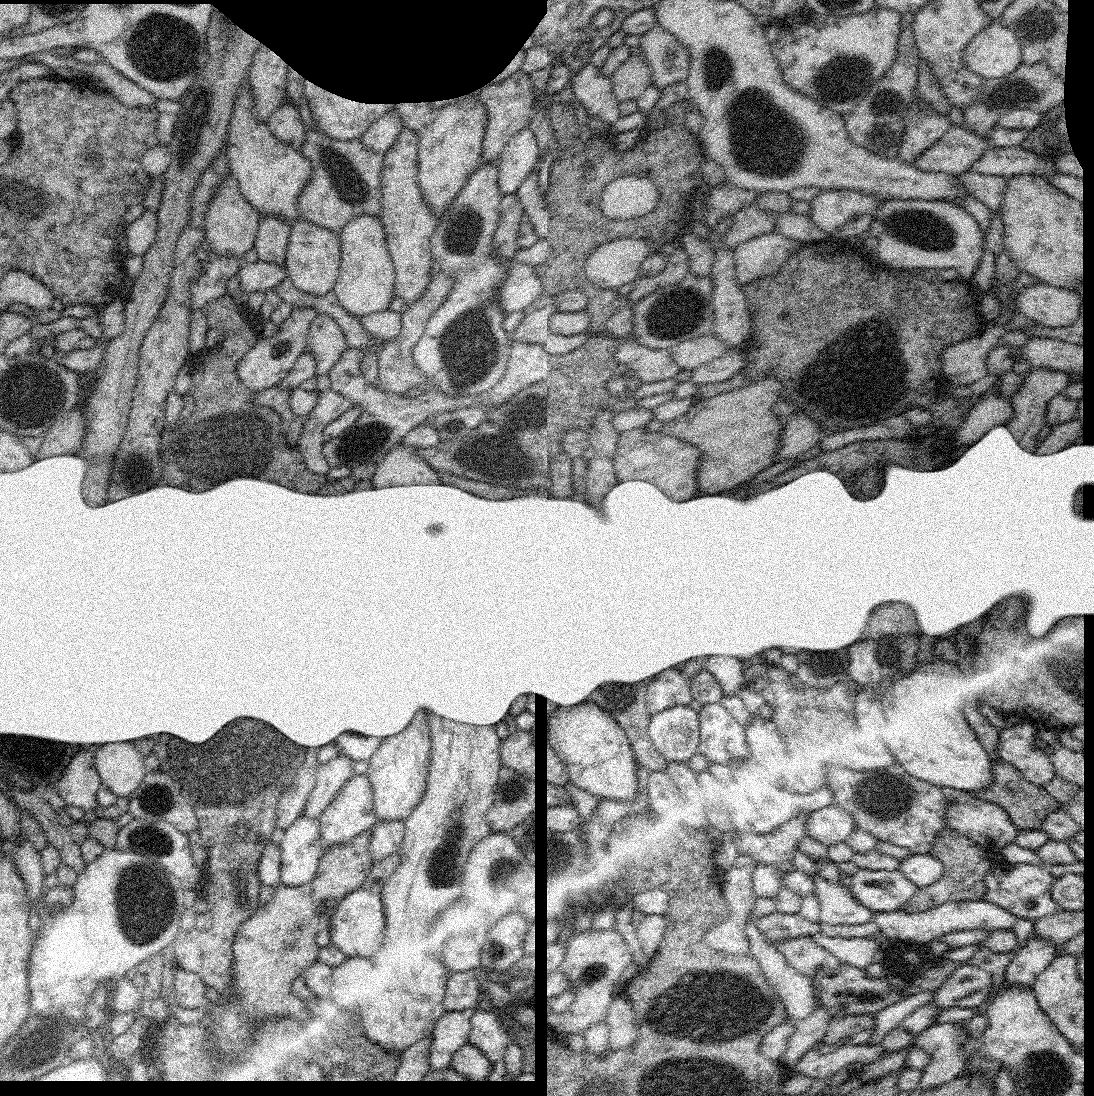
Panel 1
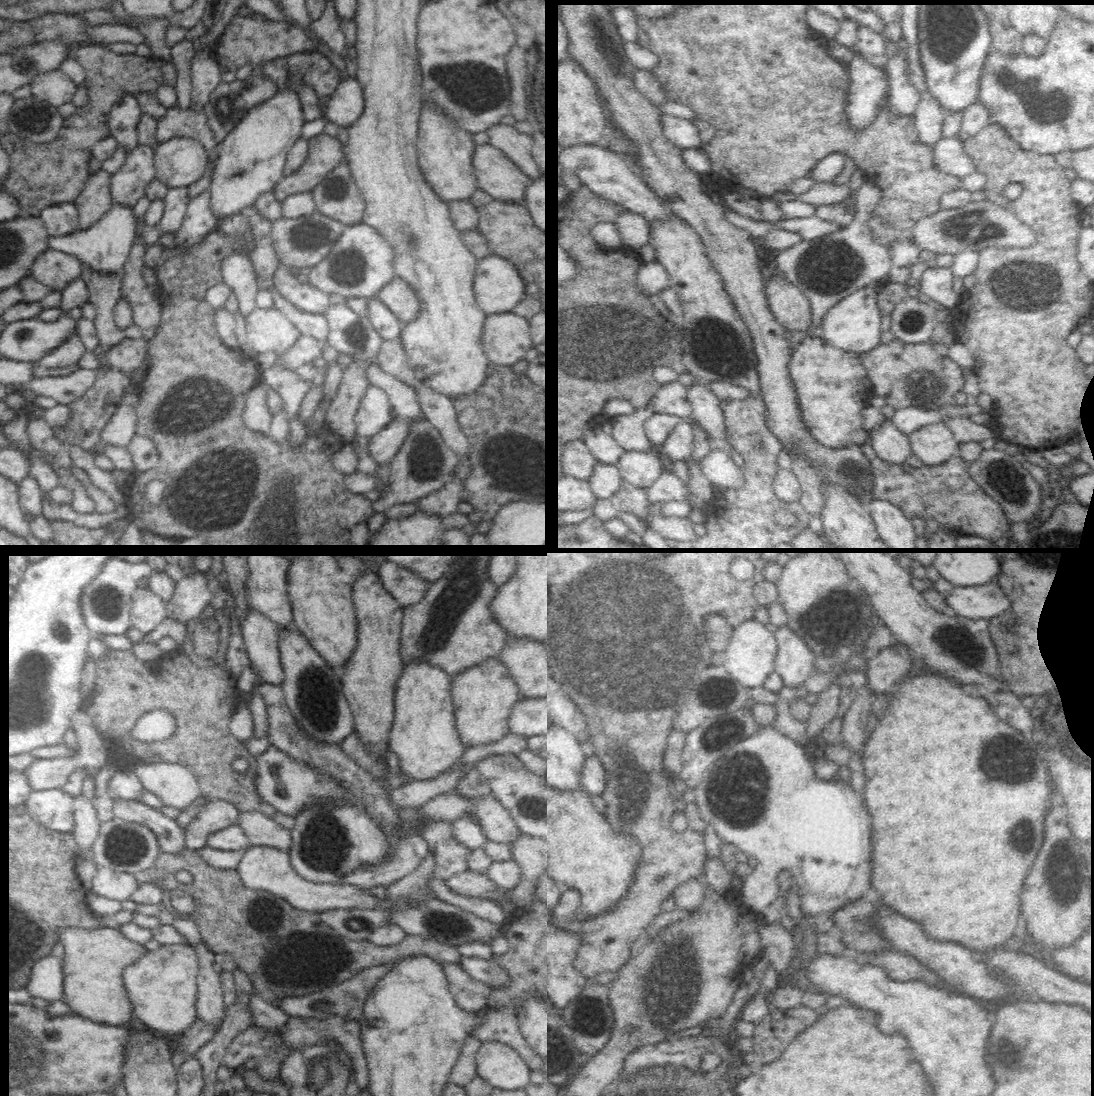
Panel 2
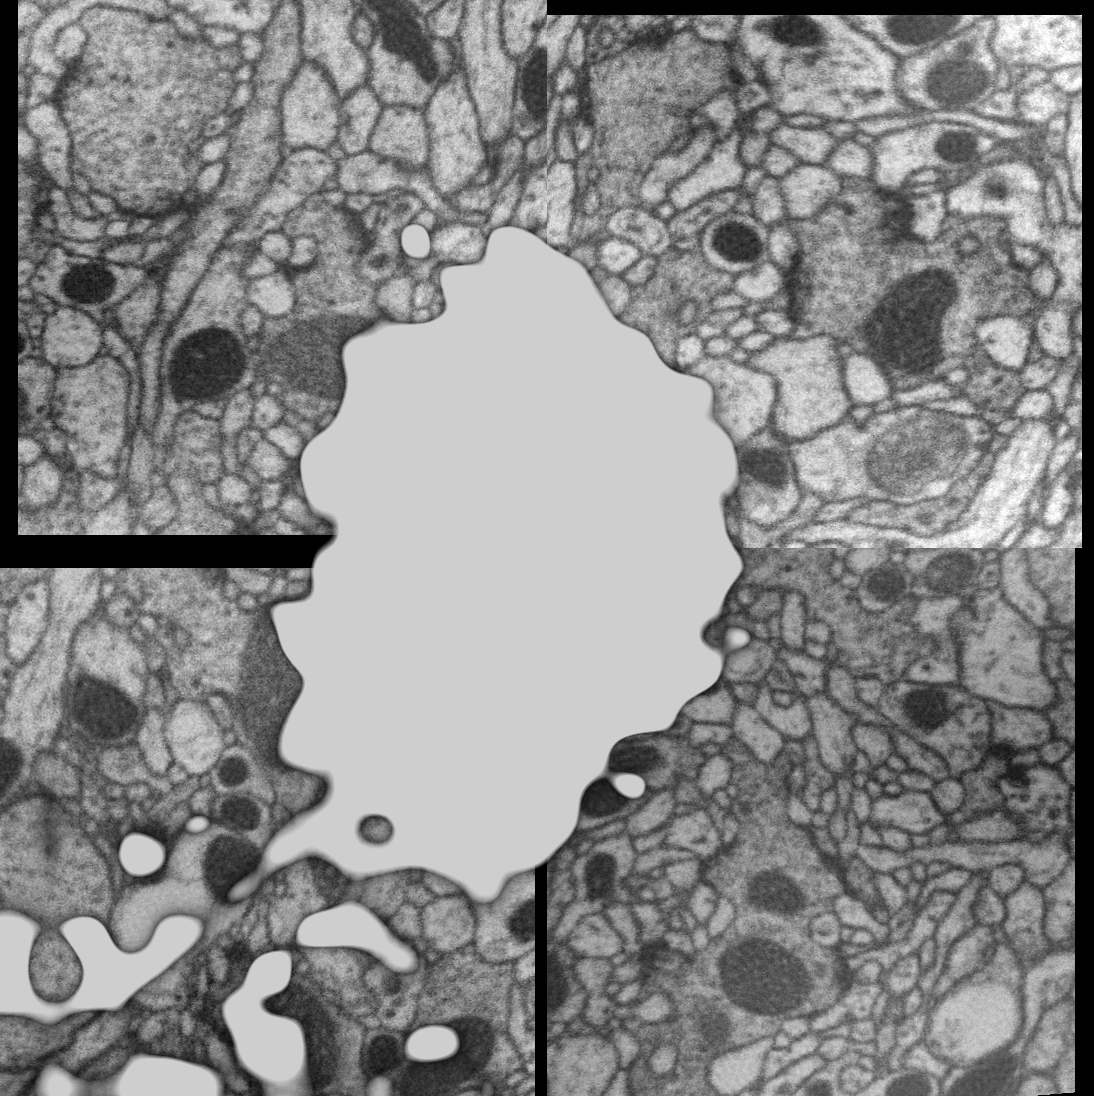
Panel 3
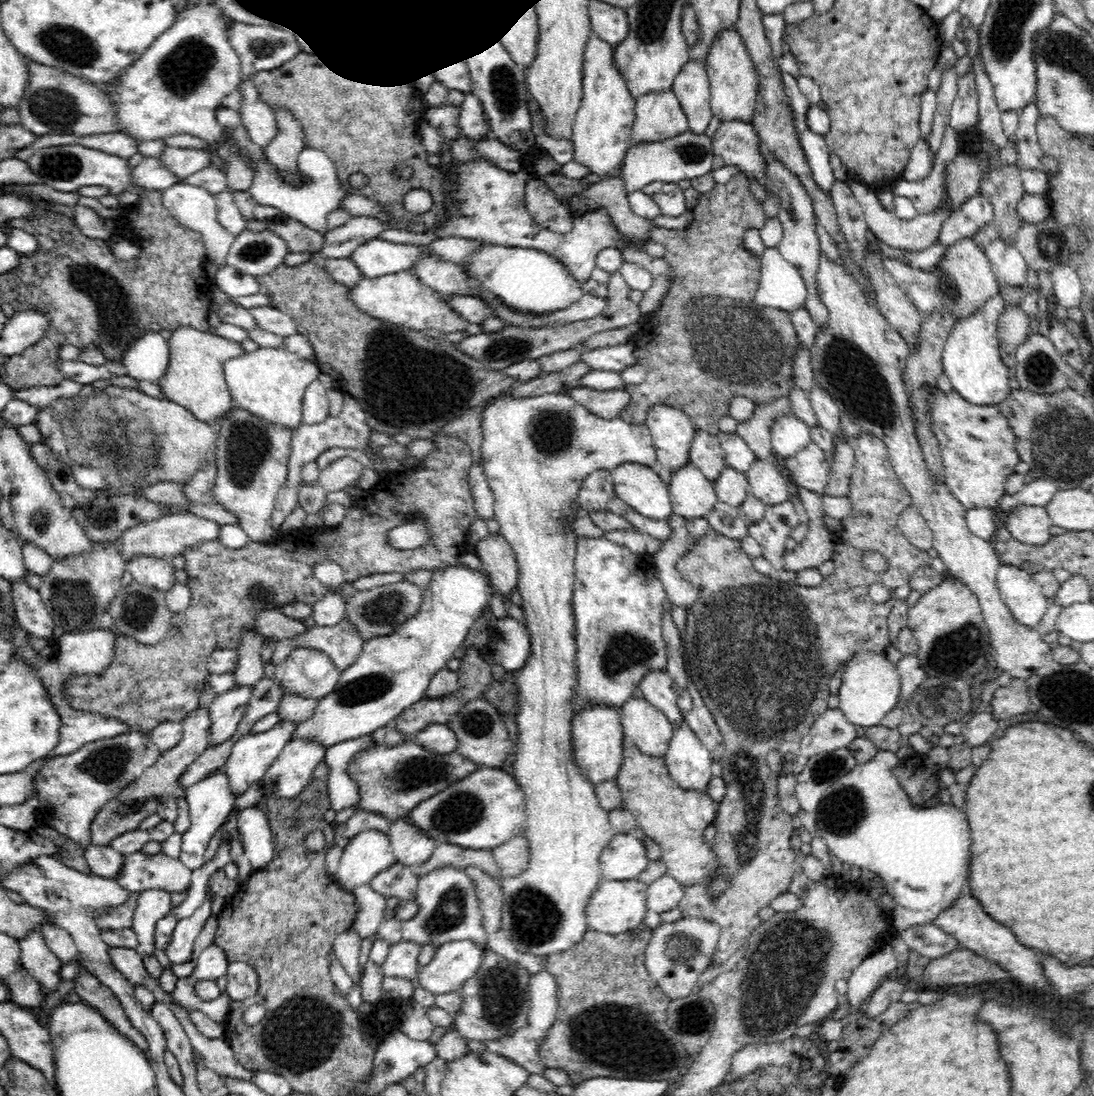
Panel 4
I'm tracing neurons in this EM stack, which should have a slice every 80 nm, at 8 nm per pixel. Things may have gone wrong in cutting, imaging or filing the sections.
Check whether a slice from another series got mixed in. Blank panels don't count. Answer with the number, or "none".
none

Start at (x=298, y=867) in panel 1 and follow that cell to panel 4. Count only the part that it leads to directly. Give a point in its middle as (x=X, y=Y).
(x=689, y=761)

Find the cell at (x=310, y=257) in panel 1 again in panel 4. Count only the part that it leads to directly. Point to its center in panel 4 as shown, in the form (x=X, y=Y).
(x=658, y=116)

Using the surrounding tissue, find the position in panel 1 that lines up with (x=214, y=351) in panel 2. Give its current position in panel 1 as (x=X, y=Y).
(x=671, y=959)

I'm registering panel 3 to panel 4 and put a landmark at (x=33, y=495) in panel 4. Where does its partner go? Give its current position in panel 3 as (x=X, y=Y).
(x=999, y=500)

